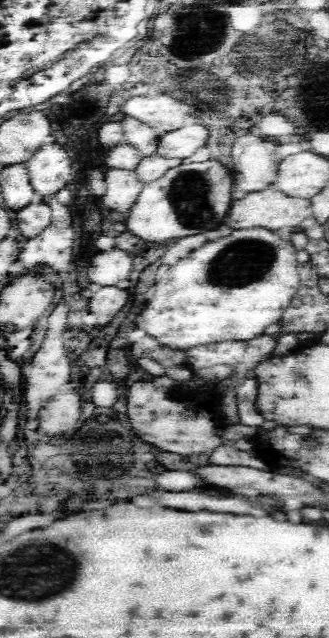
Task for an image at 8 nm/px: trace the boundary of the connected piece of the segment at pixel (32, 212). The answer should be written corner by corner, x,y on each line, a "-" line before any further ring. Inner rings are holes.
38,198
38,200
30,202
28,206
20,208
16,212
16,218
18,218
22,236
26,240
30,240
30,238
38,236
40,232
44,232
44,228
52,222
52,208
42,198

